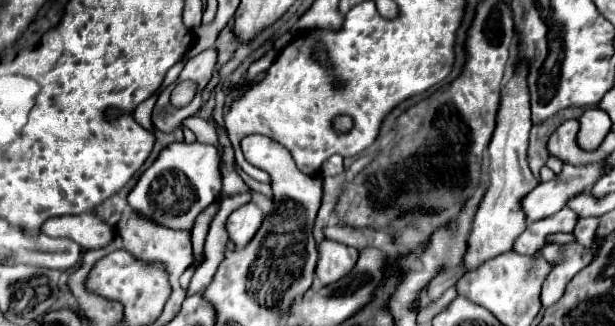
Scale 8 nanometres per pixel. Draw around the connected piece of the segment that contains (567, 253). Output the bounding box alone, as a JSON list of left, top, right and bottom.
[541,243,593,307]

